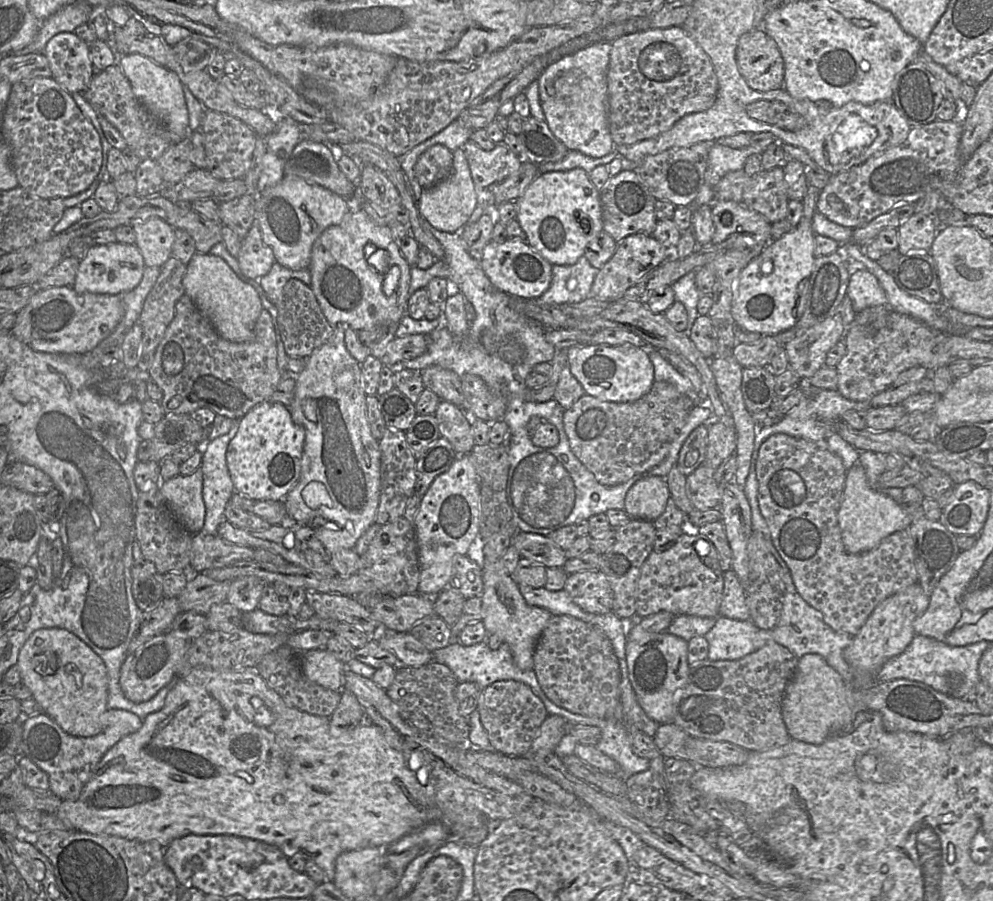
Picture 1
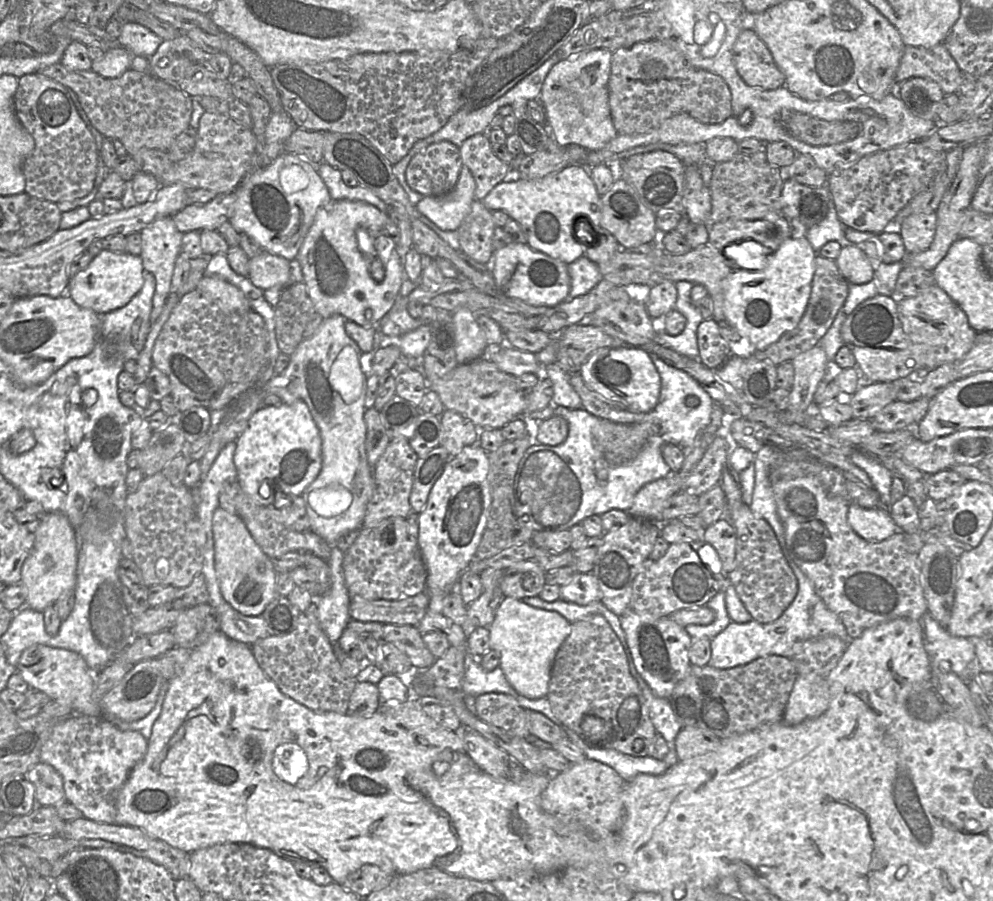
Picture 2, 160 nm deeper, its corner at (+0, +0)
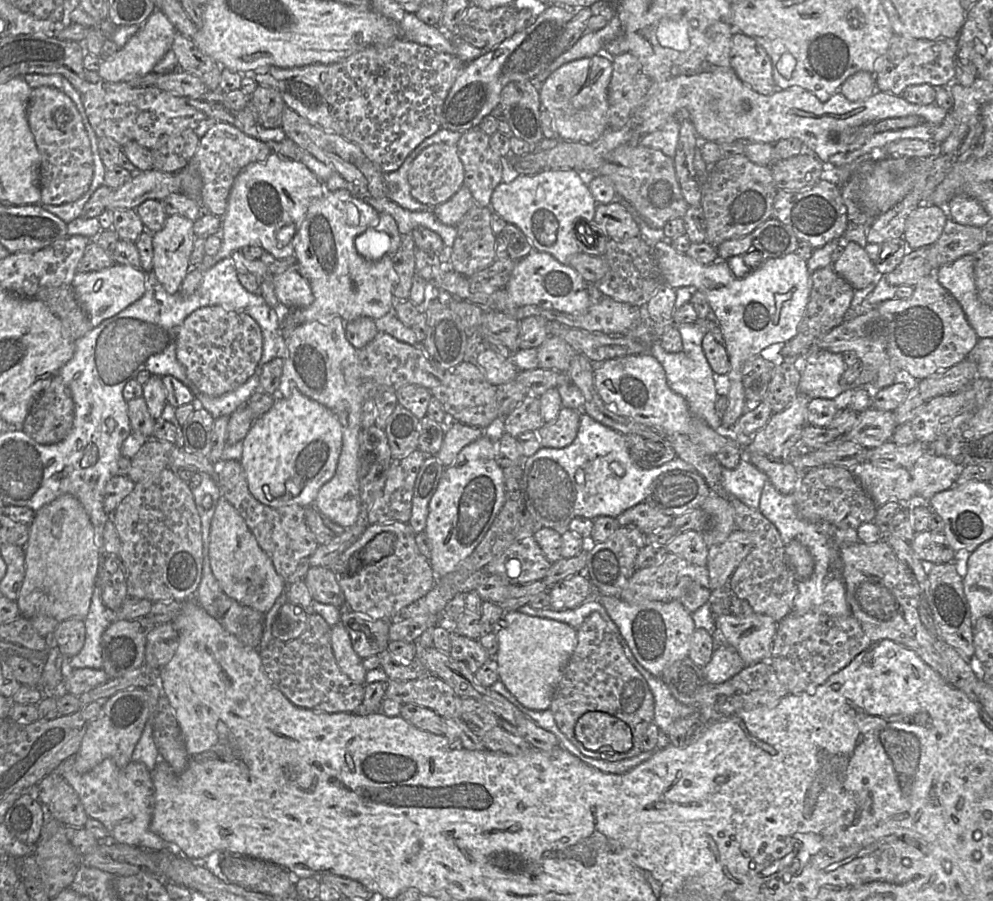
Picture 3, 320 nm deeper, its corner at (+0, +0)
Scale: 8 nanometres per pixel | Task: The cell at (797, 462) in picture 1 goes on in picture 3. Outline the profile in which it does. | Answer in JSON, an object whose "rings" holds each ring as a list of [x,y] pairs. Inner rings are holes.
{"rings":[[[885,540],[872,545],[856,542],[841,549],[846,600],[866,636],[876,643],[892,640],[913,650],[947,681],[948,669],[919,616],[921,588],[910,570],[897,558]]]}

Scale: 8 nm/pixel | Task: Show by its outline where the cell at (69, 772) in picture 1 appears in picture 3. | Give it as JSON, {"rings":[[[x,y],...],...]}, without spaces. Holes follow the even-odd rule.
{"rings":[[[72,756],[64,760],[56,771],[75,789],[88,816],[101,821],[114,841],[150,850],[173,850],[174,847],[169,842],[150,828],[155,804],[155,786],[152,772],[146,765],[131,761],[128,765],[120,767],[112,759],[105,759],[90,771],[81,773],[76,769],[75,757]]]}

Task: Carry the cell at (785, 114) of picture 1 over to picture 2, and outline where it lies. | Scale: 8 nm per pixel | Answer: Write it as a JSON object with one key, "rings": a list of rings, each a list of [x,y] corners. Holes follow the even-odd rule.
{"rings":[[[784,108],[778,113],[778,123],[791,137],[814,146],[832,145],[852,140],[861,132],[862,124],[855,121],[826,121],[796,110]]]}

